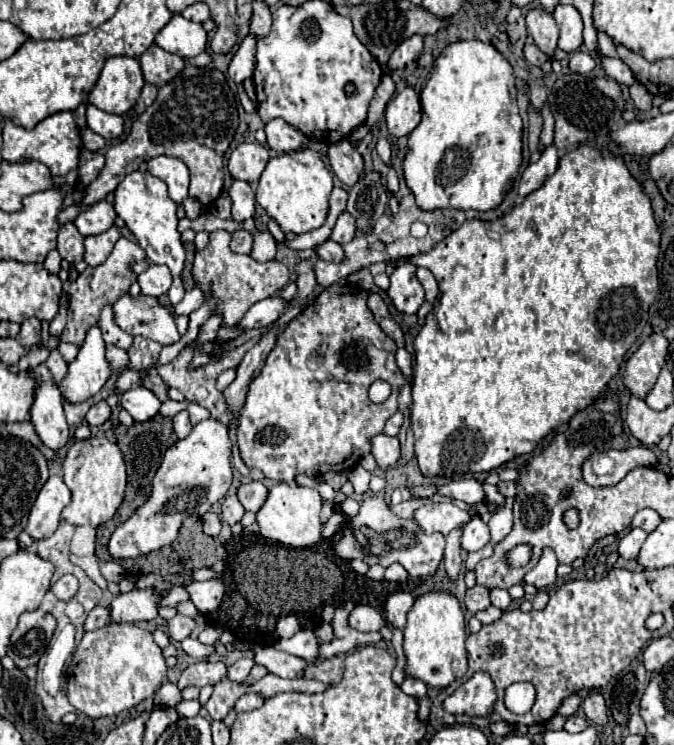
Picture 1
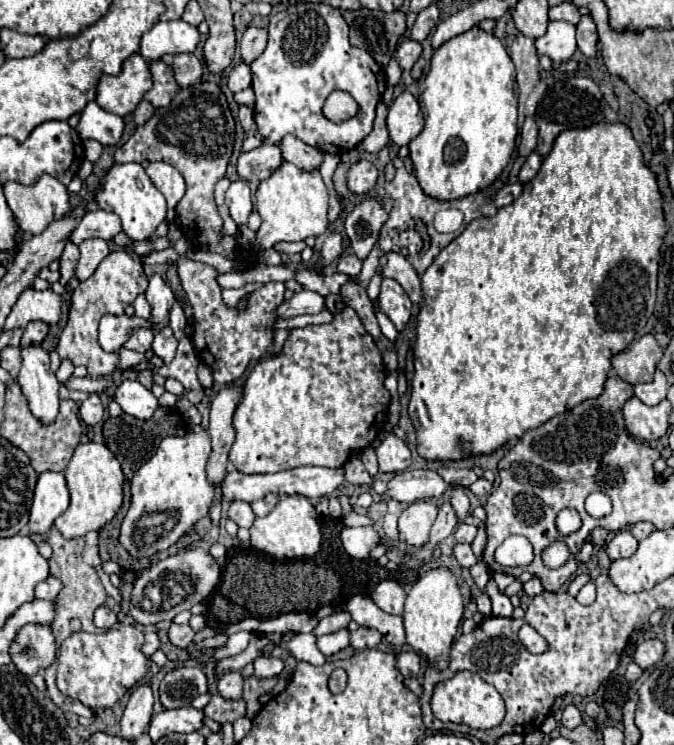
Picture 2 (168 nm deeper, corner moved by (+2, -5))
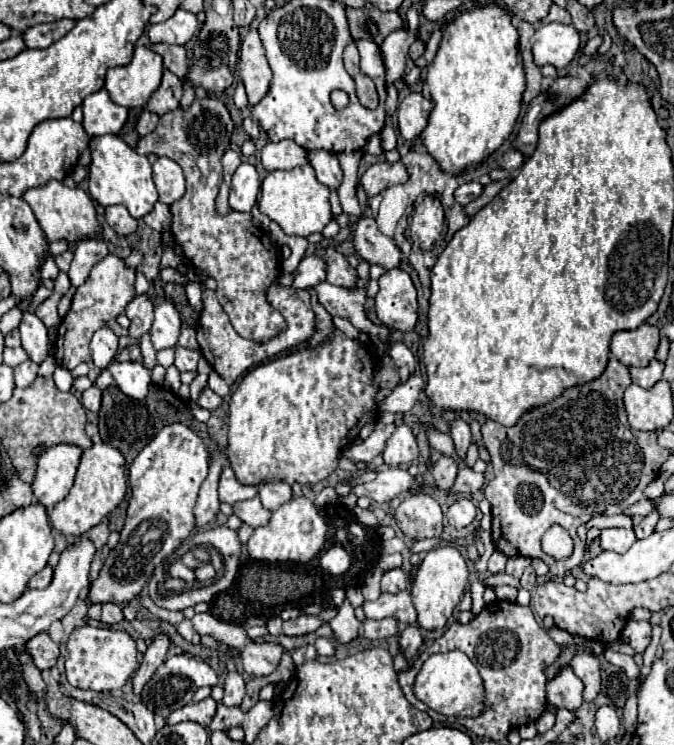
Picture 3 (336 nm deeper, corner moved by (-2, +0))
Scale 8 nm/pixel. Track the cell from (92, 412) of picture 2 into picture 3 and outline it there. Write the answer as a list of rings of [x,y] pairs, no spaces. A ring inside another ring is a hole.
[[[93,385],[93,387],[89,387],[87,391],[83,391],[81,403],[83,403],[83,407],[89,409],[89,411],[99,411],[99,407],[101,407],[101,389]]]

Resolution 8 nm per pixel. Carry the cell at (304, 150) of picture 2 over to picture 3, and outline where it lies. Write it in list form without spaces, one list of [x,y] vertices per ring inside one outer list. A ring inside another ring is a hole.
[[[307,149],[307,161],[315,169],[315,175],[323,185],[333,189],[339,187],[343,173],[335,153],[329,153],[325,149]]]

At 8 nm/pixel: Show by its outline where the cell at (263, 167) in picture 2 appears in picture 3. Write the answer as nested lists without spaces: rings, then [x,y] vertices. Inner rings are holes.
[[[285,139],[279,143],[267,143],[261,149],[261,165],[265,171],[293,169],[303,163],[307,163],[307,153],[295,141]]]

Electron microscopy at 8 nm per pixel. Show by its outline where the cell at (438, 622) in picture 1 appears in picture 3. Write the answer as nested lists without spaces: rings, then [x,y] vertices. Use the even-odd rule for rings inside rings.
[[[439,545],[425,555],[411,585],[411,601],[417,611],[417,625],[423,631],[437,631],[449,623],[453,611],[459,607],[459,601],[467,589],[467,577],[467,563],[457,547]]]

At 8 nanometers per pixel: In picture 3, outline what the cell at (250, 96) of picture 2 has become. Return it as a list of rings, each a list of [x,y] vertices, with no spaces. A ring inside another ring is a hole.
[[[251,29],[241,43],[239,75],[247,91],[247,99],[249,99],[247,107],[251,109],[265,97],[269,89],[269,81],[271,81],[271,69],[267,65],[265,49],[263,49],[257,29]]]

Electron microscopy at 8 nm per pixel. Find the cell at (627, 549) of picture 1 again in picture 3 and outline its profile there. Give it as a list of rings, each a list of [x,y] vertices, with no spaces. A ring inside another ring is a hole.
[[[605,529],[601,531],[599,539],[601,539],[601,549],[615,553],[625,553],[637,541],[633,529]]]

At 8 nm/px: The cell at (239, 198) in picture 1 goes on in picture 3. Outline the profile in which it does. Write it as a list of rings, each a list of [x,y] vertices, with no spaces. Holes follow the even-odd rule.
[[[241,163],[233,175],[231,181],[231,193],[229,193],[229,205],[233,211],[249,213],[253,205],[257,203],[257,193],[261,187],[259,173],[253,165]]]

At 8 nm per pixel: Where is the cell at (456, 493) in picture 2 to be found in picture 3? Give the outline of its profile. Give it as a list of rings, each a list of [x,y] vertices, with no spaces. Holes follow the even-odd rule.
[[[455,419],[453,427],[451,427],[451,437],[453,437],[453,443],[455,443],[457,457],[465,461],[467,449],[471,445],[471,429],[469,429],[469,425],[465,421],[461,421],[461,419]]]

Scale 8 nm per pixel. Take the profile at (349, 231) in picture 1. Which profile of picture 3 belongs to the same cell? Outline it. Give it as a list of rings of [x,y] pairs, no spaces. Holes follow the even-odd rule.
[[[307,255],[301,259],[301,263],[293,275],[295,275],[295,281],[293,281],[295,289],[309,289],[315,283],[325,281],[325,277],[327,277],[325,259],[321,255]]]

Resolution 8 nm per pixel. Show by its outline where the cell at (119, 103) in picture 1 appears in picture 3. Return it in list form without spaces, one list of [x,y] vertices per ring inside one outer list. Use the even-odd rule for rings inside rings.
[[[135,47],[133,59],[125,67],[107,71],[105,89],[113,103],[123,107],[143,107],[151,93],[159,87],[163,73],[161,55],[149,47]]]

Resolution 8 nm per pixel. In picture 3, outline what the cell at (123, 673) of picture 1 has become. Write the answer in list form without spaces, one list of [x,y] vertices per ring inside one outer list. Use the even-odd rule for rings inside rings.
[[[83,625],[73,629],[67,641],[65,675],[73,687],[89,691],[115,691],[121,689],[131,673],[137,669],[137,647],[135,639],[125,631],[115,631],[109,627]]]

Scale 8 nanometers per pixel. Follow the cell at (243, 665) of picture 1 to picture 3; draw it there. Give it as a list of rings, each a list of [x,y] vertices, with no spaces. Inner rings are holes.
[[[227,671],[225,673],[223,689],[225,689],[223,705],[227,705],[227,707],[241,705],[241,699],[245,695],[245,681],[243,681],[243,677],[237,671]]]

